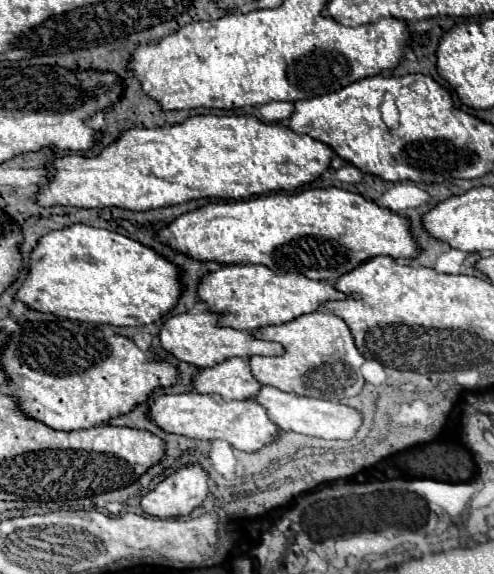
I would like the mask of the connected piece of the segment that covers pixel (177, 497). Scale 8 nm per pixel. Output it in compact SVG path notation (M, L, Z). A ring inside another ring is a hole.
M190 464L162 480L152 492L142 498L140 506L148 516L188 516L194 508L202 506L206 494L208 474L198 464Z

